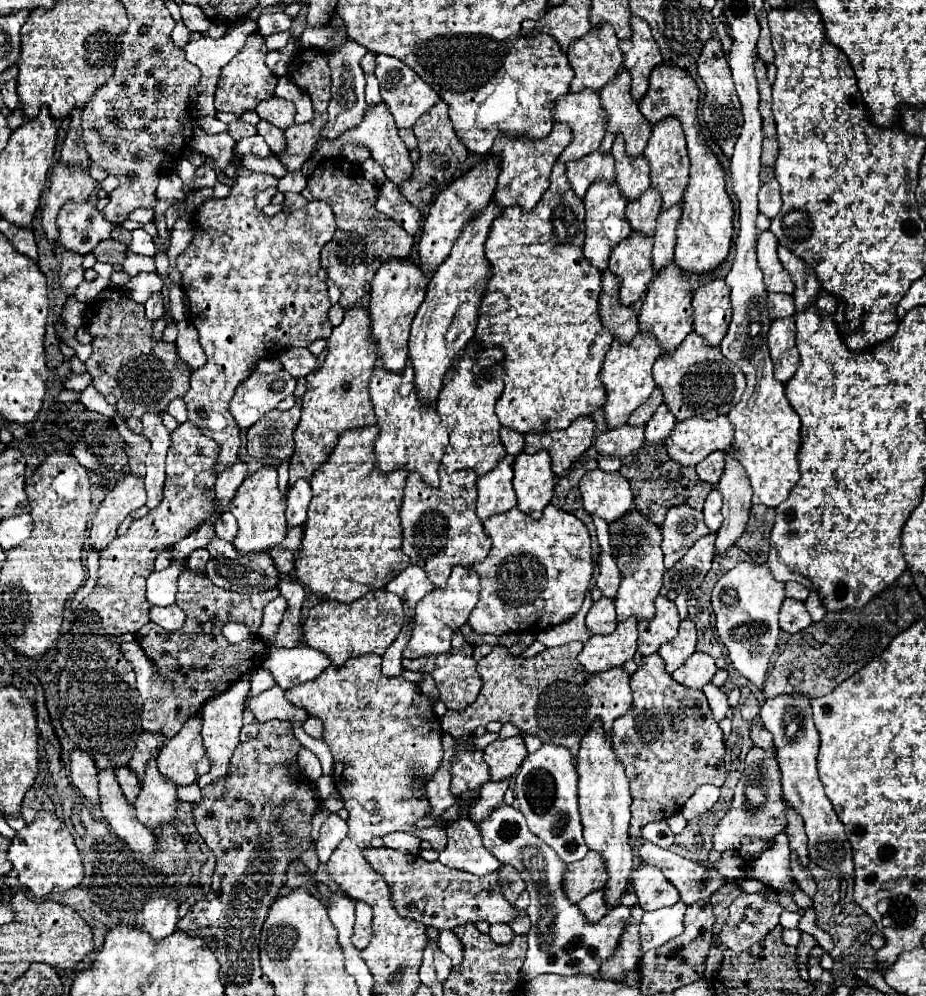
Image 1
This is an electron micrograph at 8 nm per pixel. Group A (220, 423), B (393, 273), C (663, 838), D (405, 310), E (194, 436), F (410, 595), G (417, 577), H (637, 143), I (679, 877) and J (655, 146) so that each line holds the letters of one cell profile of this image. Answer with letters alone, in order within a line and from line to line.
A
B D
C
E
F G
H
I
J

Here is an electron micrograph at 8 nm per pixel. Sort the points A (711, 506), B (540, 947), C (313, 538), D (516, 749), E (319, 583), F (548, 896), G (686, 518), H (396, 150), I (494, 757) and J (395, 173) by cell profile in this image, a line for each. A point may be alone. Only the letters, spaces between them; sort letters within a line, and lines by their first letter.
A
B F
C E
D I
G
H J

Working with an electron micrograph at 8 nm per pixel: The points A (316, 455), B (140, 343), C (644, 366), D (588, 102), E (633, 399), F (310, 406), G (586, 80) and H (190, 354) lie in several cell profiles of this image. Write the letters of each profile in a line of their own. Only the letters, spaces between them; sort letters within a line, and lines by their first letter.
A F
B
C E
D
G
H

